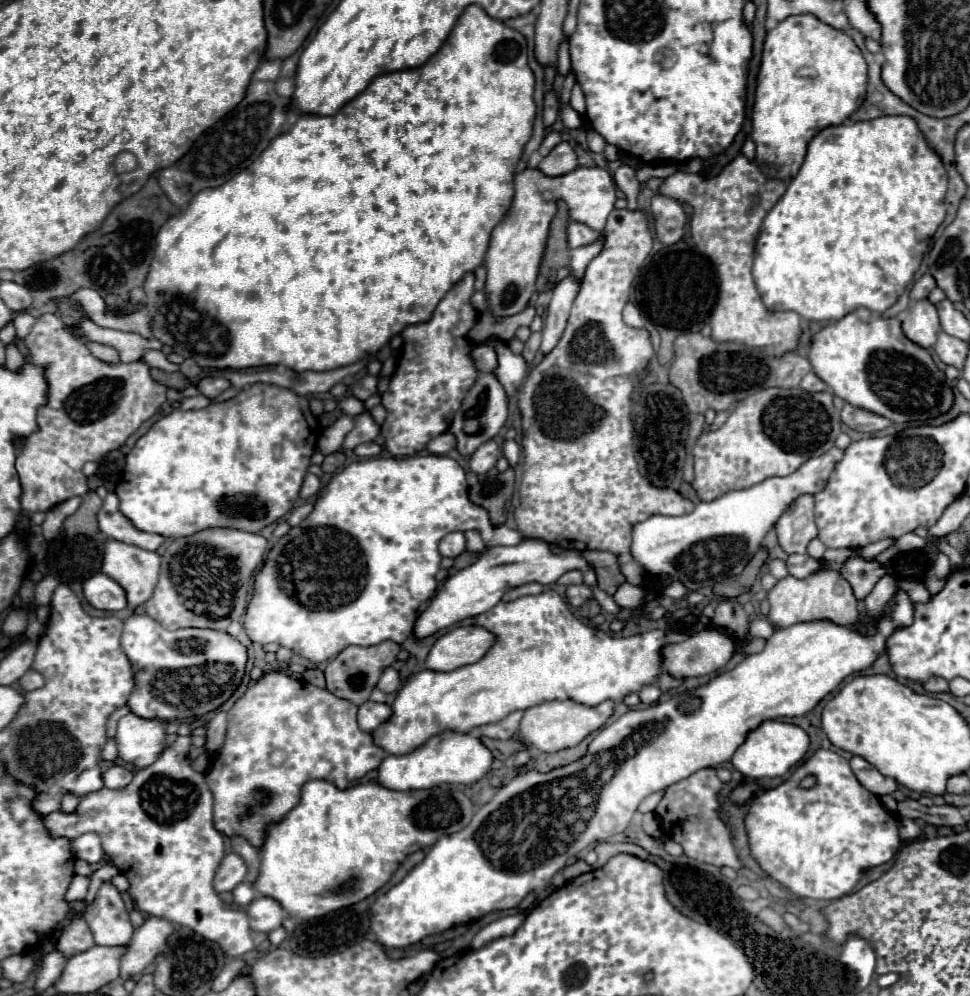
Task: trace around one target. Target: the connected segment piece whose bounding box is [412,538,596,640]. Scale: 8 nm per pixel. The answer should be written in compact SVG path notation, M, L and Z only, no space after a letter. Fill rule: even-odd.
M526 538L522 544L516 544L516 546L492 546L472 566L458 570L456 574L446 578L446 582L438 588L438 592L430 600L428 608L418 614L412 634L416 640L428 638L428 636L432 636L444 628L450 628L462 620L476 618L476 616L488 612L490 608L494 608L502 600L502 596L508 588L524 586L530 582L550 586L564 572L574 570L574 568L584 572L584 584L588 584L588 586L596 584L594 570L588 566L588 562L576 550L570 550L564 556L556 556L550 552L548 544L538 538Z

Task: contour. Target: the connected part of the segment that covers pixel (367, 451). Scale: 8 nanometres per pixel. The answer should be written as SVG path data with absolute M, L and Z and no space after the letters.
M368 442L368 444L360 444L354 448L354 454L356 456L362 456L362 458L370 458L370 456L378 456L380 454L380 446L374 444L374 442Z

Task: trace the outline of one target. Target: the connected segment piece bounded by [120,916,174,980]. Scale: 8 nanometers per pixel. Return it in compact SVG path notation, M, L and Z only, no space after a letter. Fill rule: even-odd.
M148 916L146 922L138 930L134 930L128 952L120 960L120 978L130 980L132 976L142 974L142 970L152 964L156 956L166 948L166 940L172 930L174 926L166 918Z

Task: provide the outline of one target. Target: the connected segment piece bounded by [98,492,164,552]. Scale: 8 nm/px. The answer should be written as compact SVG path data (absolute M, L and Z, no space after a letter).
M108 492L108 496L104 498L104 506L98 512L98 524L100 524L100 532L106 538L118 540L124 544L132 544L132 546L138 546L148 552L158 550L158 546L164 542L164 536L136 530L130 524L130 520L118 510L118 498L114 492Z

